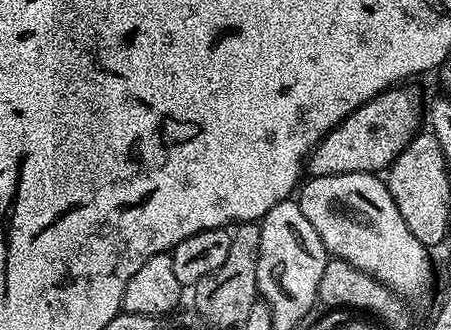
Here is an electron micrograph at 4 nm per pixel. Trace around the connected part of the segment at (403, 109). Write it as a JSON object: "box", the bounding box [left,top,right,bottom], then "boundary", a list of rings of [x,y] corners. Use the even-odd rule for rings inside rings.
{"box":[307,85,423,177],"boundary":[[[413,85],[390,87],[382,95],[359,105],[335,129],[331,129],[318,141],[307,160],[310,176],[327,177],[335,173],[374,173],[384,172],[395,157],[423,127],[423,99],[421,91]]]}

